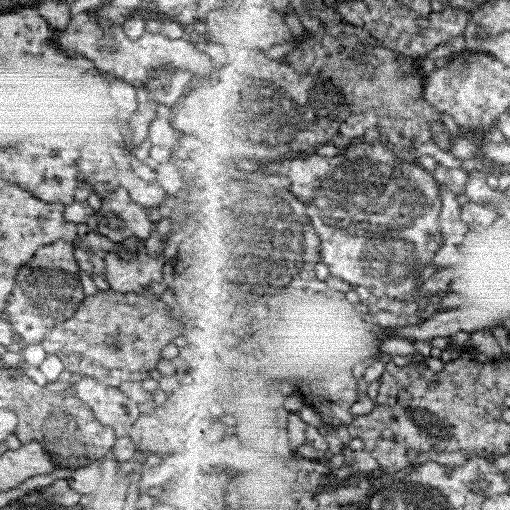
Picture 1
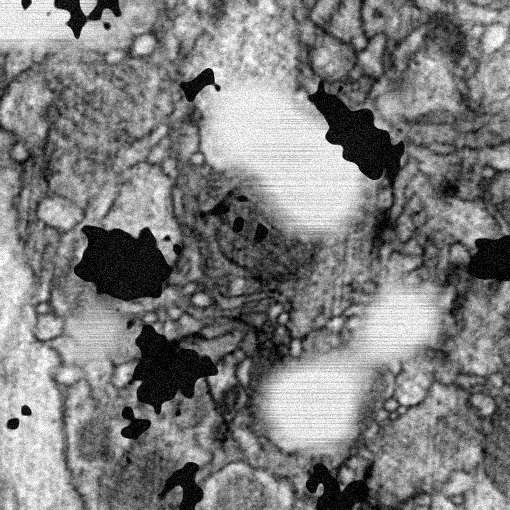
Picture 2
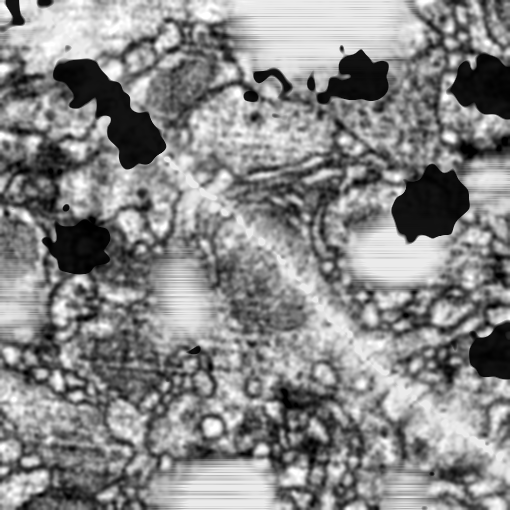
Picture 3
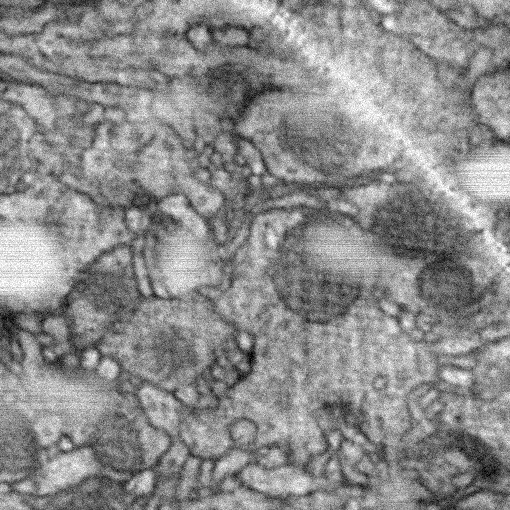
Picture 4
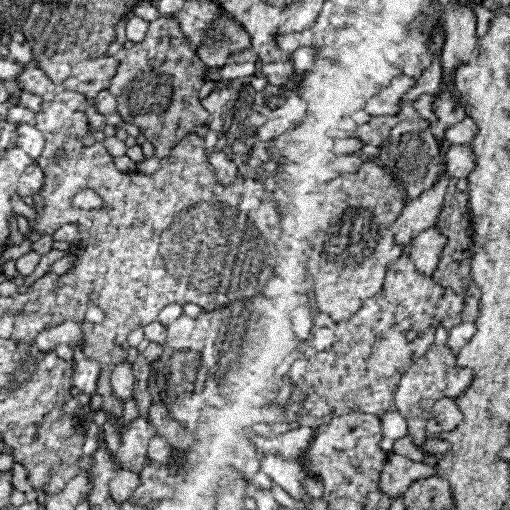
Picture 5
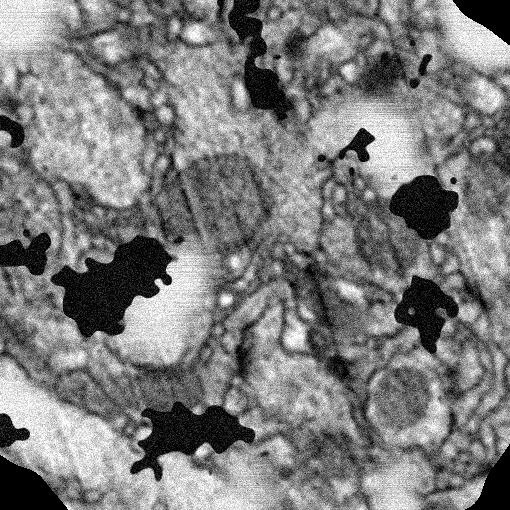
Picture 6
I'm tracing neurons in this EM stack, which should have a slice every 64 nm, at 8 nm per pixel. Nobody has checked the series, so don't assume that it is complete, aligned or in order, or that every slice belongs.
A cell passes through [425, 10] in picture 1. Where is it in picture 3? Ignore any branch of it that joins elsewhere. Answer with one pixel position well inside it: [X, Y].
[438, 12]

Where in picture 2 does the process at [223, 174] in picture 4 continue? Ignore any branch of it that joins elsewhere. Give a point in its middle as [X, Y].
[172, 330]

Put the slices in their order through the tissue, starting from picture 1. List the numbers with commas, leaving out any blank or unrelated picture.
1, 4, 5, 3, 6, 2

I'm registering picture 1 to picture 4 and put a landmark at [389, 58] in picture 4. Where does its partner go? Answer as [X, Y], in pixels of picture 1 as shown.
[346, 45]

